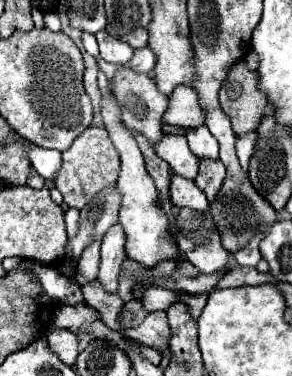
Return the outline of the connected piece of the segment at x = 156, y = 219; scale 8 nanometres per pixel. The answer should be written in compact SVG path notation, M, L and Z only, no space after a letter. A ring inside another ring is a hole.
M112 94L108 98L102 98L102 118L122 162L120 178L116 182L116 186L122 192L122 206L120 206L118 222L124 226L124 232L126 232L128 258L144 264L146 268L152 268L160 260L166 260L166 258L182 264L178 244L176 240L172 240L172 234L168 232L168 216L164 216L164 210L160 208L160 204L156 204L156 200L160 200L160 192L156 192L156 186L152 184L152 176L148 176L148 170L144 168L144 158L142 158L142 152L136 140L132 138L132 132L120 120L120 108Z

